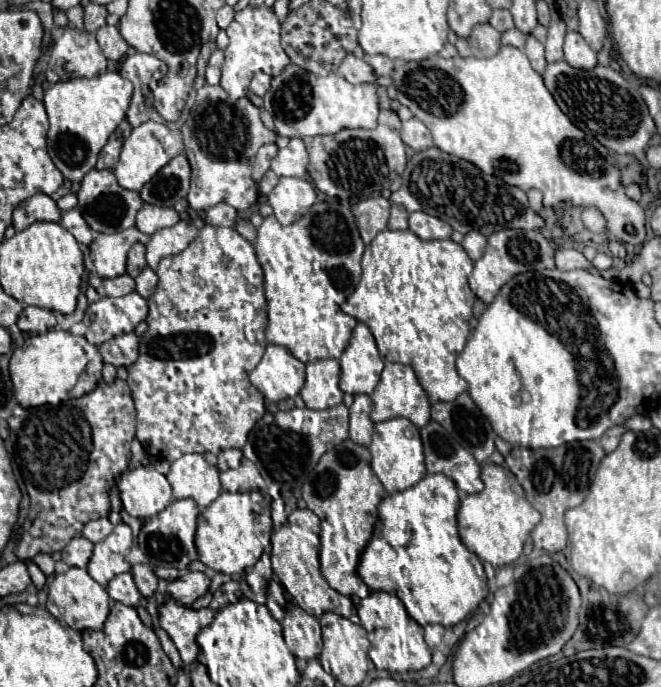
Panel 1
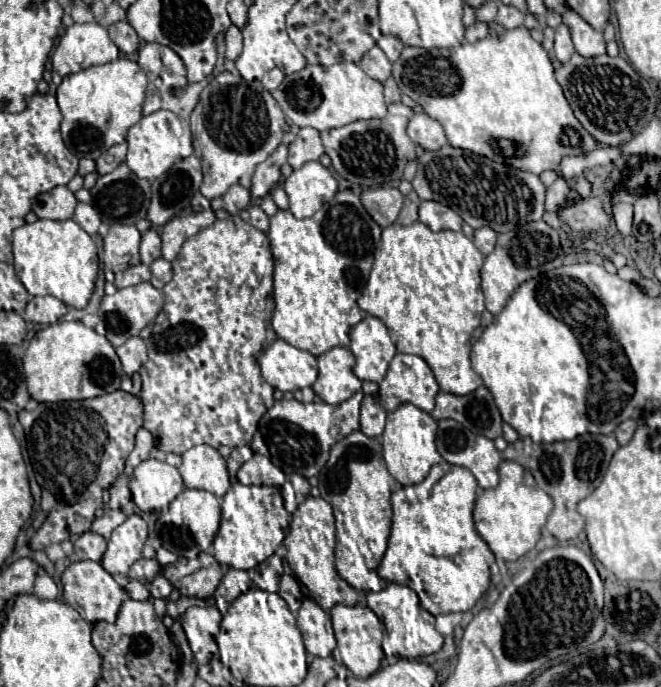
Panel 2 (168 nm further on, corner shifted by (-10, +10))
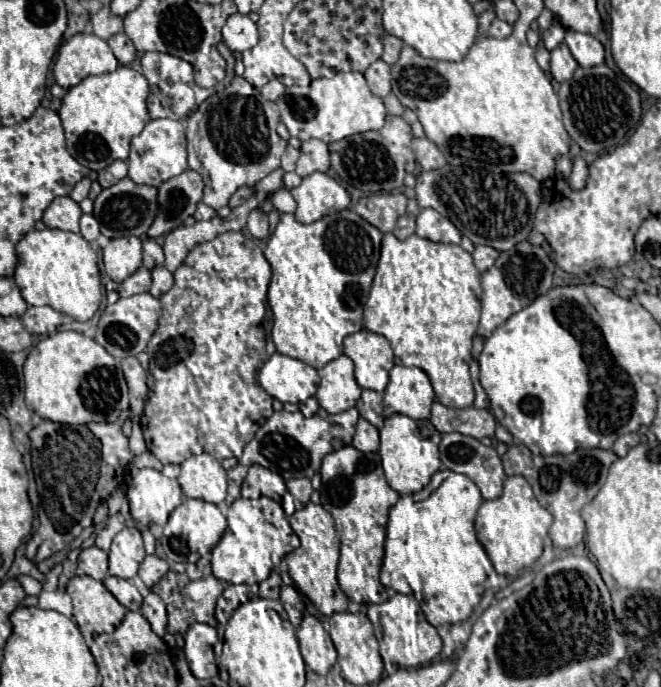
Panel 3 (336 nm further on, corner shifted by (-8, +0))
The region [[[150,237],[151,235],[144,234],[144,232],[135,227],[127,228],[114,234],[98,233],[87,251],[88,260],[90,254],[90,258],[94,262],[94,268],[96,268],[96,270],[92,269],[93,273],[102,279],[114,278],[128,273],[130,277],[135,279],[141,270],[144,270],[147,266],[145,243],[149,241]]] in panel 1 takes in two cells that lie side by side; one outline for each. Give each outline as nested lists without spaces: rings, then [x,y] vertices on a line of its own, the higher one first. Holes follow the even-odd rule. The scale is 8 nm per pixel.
[[[135,227],[127,228],[126,230],[114,234],[98,233],[87,251],[88,260],[90,254],[90,258],[92,258],[92,262],[94,262],[94,268],[96,268],[96,270],[92,269],[93,273],[100,276],[102,279],[114,278],[116,276],[121,276],[121,274],[125,274],[127,254],[130,248],[136,243],[147,243],[150,237],[151,235],[144,234],[144,232],[141,232]]]
[[[145,243],[133,244],[132,248],[128,251],[126,273],[133,279],[135,279],[136,276],[140,274],[141,270],[144,270],[147,266],[145,254]]]

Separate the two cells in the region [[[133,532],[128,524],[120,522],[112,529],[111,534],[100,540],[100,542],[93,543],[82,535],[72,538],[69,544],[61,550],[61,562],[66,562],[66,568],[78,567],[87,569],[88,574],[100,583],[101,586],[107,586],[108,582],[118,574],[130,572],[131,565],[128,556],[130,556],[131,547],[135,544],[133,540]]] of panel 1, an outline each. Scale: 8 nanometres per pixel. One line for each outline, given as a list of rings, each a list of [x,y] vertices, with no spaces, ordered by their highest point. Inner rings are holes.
[[[120,522],[114,526],[109,536],[94,543],[87,571],[101,586],[107,586],[108,582],[118,574],[130,572],[128,556],[135,544],[132,534],[130,526]]]
[[[82,535],[72,538],[69,544],[61,550],[61,562],[66,562],[66,568],[78,567],[87,569],[90,557],[92,557],[94,543]]]

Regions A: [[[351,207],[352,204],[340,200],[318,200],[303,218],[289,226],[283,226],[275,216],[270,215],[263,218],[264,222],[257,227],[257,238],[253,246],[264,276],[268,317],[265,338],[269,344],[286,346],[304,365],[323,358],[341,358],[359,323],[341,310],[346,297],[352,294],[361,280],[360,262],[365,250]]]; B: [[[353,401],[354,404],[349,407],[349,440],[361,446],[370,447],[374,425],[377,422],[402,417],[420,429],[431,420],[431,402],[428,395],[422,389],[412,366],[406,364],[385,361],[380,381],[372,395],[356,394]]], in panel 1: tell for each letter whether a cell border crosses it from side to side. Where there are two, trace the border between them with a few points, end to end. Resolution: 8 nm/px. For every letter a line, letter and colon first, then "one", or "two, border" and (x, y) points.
A: one
B: two, border (370, 395), (372, 408), (369, 417), (375, 422)

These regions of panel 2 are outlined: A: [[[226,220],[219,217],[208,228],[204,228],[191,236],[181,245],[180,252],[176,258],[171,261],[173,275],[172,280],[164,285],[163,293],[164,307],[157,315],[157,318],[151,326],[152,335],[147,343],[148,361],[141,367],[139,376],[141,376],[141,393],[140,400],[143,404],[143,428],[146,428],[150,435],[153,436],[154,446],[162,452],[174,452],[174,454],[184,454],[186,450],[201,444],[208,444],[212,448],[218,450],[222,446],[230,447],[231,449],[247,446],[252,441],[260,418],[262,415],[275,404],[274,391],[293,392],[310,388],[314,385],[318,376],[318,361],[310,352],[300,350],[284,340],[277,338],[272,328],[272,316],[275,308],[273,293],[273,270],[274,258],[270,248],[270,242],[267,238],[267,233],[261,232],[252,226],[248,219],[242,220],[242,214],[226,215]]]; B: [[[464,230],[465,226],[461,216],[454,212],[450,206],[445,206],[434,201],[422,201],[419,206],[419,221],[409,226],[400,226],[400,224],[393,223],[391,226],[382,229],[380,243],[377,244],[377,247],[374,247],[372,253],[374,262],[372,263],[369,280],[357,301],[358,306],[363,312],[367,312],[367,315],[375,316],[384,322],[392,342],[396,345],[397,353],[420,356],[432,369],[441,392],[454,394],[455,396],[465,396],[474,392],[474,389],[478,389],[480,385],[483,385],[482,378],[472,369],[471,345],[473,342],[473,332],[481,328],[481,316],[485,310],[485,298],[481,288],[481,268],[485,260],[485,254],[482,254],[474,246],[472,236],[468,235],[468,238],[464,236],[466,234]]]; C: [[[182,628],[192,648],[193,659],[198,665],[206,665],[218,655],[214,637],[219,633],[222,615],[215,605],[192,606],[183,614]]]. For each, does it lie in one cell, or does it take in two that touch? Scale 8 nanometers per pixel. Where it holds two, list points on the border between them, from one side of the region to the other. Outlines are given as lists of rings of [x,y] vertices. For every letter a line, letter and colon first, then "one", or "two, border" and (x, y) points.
A: two, border (277, 338), (258, 357), (261, 376), (274, 389)
B: two, border (419, 221), (425, 223), (434, 231), (441, 229), (463, 231)
C: one

